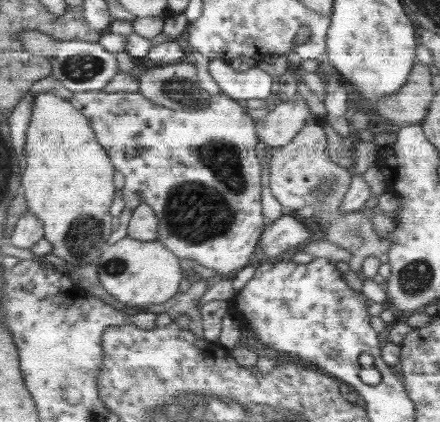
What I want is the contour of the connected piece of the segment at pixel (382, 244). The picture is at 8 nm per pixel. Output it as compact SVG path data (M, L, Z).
M311 113L304 128L294 136L290 144L282 148L274 148L268 152L270 165L271 194L283 205L287 211L310 209L310 205L317 207L313 222L323 231L322 239L339 245L350 252L349 267L360 273L360 267L366 257L386 255L391 248L393 239L390 234L381 238L372 227L371 216L366 211L353 211L339 214L339 207L343 197L353 185L354 173L350 168L342 167L326 155L326 132L320 125L320 116Z

